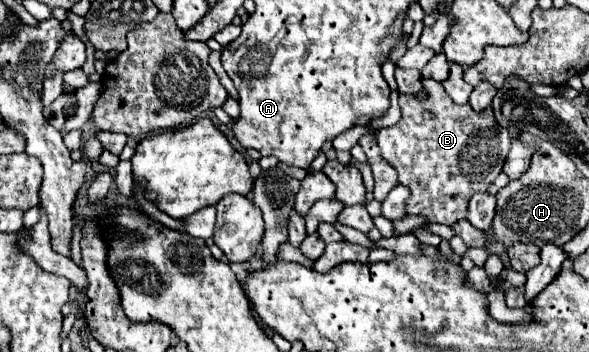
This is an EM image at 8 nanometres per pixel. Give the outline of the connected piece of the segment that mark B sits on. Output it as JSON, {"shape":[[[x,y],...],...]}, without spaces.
{"shape":[[[424,80],[422,84],[424,90],[428,90],[430,94],[428,100],[418,100],[412,94],[400,94],[402,118],[392,128],[376,132],[378,146],[382,158],[398,172],[398,182],[410,188],[406,212],[410,216],[424,216],[428,222],[452,226],[456,220],[466,218],[470,198],[476,192],[486,192],[486,188],[502,172],[504,160],[512,146],[512,138],[506,128],[500,128],[500,124],[496,124],[492,108],[486,108],[484,112],[474,112],[470,104],[454,104],[452,98],[444,92],[442,84],[438,84],[436,80]]]}

